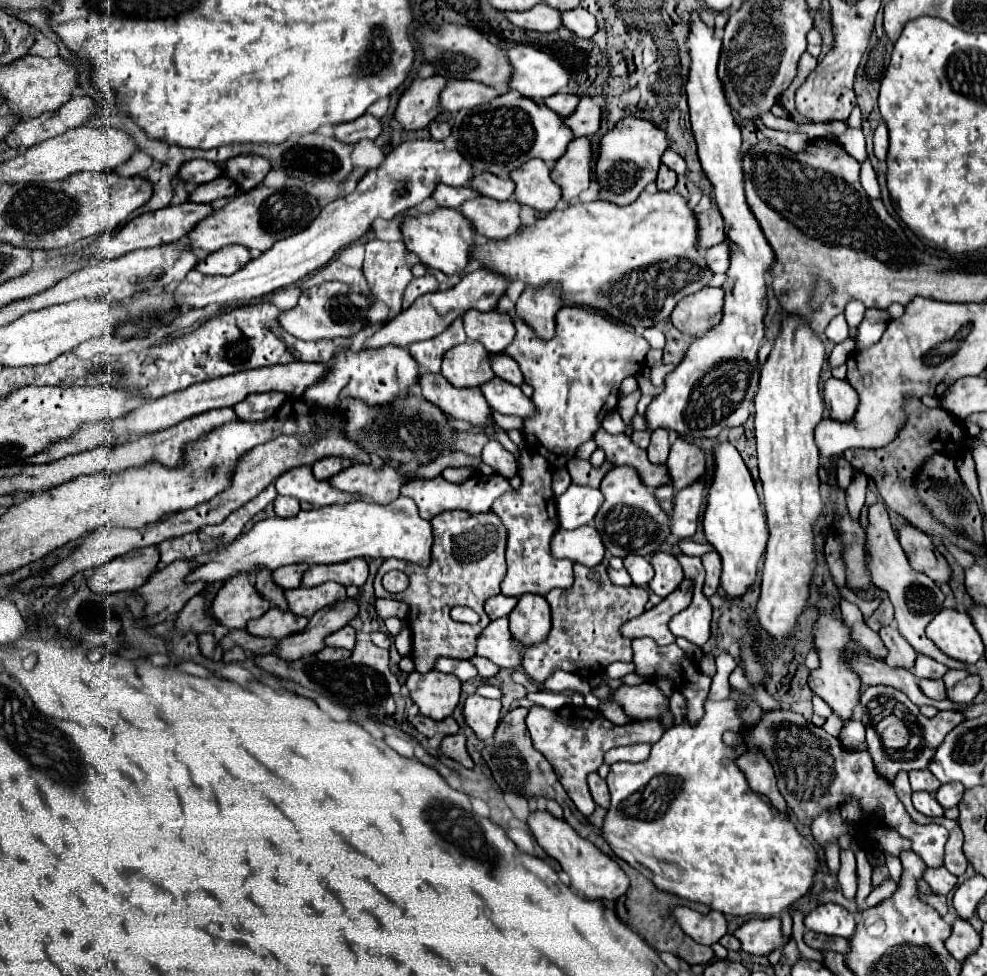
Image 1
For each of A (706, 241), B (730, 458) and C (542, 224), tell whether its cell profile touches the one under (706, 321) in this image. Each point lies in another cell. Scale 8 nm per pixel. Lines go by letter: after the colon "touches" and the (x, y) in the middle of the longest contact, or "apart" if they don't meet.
A: apart
B: apart
C: touches (683, 298)

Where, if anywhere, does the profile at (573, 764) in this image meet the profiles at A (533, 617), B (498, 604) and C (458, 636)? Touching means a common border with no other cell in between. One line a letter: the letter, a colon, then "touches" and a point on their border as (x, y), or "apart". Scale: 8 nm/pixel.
A: apart
B: apart
C: apart

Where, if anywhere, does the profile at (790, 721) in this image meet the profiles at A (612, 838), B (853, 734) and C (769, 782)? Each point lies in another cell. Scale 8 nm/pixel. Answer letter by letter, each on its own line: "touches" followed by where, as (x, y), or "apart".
A: touches (751, 723)
B: touches (848, 748)
C: touches (773, 772)

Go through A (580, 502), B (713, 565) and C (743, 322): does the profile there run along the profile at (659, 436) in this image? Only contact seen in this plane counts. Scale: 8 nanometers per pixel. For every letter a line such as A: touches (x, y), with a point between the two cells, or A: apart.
A: apart
B: apart
C: touches (661, 428)

